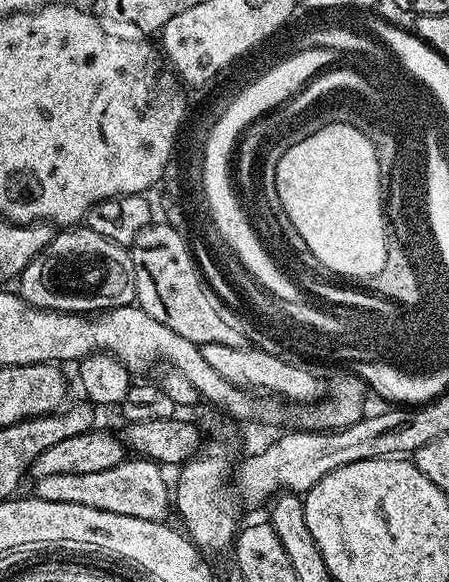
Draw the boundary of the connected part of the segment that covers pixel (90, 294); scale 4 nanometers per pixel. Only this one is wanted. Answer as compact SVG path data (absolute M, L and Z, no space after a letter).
M86 226L56 231L54 242L29 262L23 275L18 277L18 284L18 295L26 304L50 312L98 314L108 308L136 303L130 251Z

